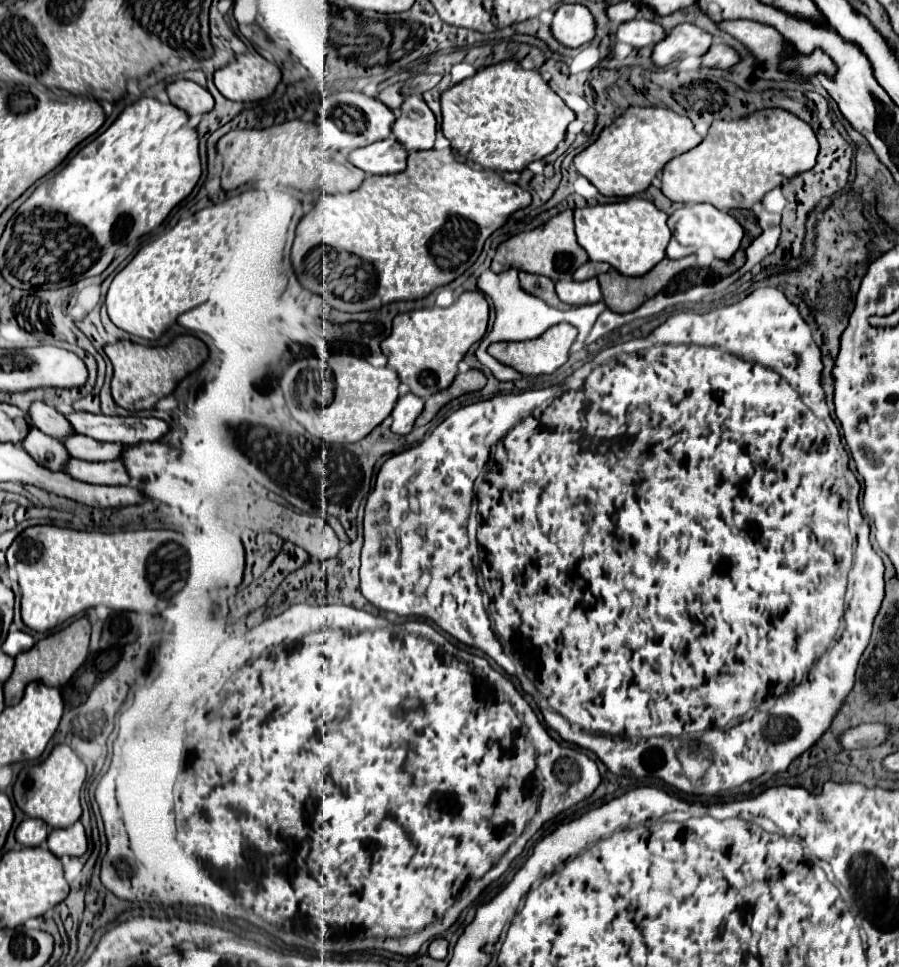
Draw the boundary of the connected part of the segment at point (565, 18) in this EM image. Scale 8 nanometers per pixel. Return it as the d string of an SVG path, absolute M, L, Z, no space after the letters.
M563 4L555 12L551 24L553 36L569 48L579 48L595 38L597 22L587 6L583 4Z

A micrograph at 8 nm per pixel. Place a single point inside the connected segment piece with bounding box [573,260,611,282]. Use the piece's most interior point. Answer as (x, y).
(590, 269)

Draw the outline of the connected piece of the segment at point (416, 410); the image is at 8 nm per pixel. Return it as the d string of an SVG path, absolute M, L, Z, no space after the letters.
M407 392L405 396L401 396L391 412L393 416L393 424L391 424L391 430L395 434L409 434L413 424L415 424L415 418L421 414L423 410L423 400L411 392Z

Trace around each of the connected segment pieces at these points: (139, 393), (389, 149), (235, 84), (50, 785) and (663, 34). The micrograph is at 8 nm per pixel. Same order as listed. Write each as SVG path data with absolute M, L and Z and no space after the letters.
M181 334L168 345L173 345L172 350L165 348L166 346L141 346L129 340L121 340L117 344L109 344L103 348L115 368L111 380L111 392L113 392L113 400L121 408L129 412L153 408L155 402L169 396L175 390L175 386L203 362L207 354L205 344L190 334Z
M389 136L375 144L357 148L349 154L349 162L367 174L397 174L405 170L407 150L397 138Z
M249 42L245 44L245 54L239 54L235 62L215 72L215 86L223 96L237 102L263 100L273 94L281 80L281 70L277 64L259 56Z
M67 744L53 748L47 760L41 764L25 766L13 786L13 798L17 806L31 818L41 818L51 828L67 828L81 818L81 788L87 778L83 760Z
M641 14L631 22L619 24L617 28L617 40L633 48L653 48L653 44L665 38L667 38L667 30L653 20L645 20Z

